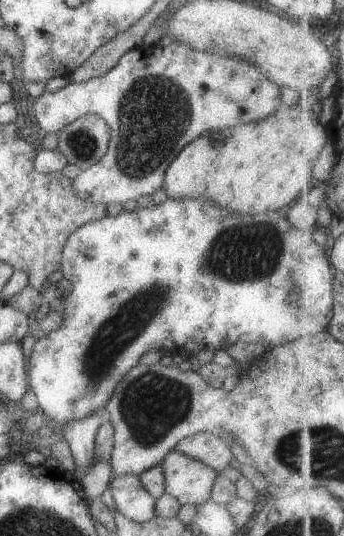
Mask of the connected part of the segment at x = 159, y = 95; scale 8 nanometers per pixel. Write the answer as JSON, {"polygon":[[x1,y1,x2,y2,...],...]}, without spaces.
{"polygon":[[165,41,140,50,126,51,106,74,81,83,71,82,55,91,44,91,33,104,31,116,39,134,58,133,86,113,99,114,111,128,106,154,73,179,77,197,90,202,123,205,163,188,165,172,183,148,206,131,234,128,274,114,289,96,254,65,234,56,197,51,178,41]]}

